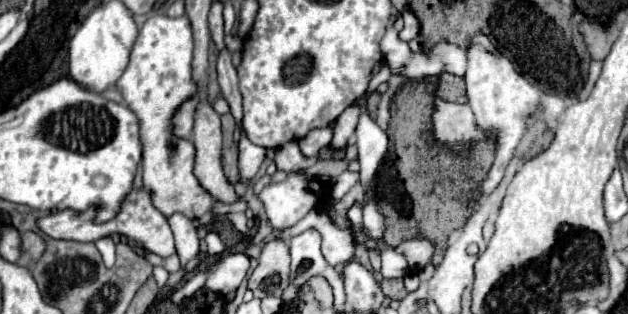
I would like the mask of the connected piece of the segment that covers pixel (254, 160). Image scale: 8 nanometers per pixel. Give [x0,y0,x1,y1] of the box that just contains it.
[238,133,266,183]

